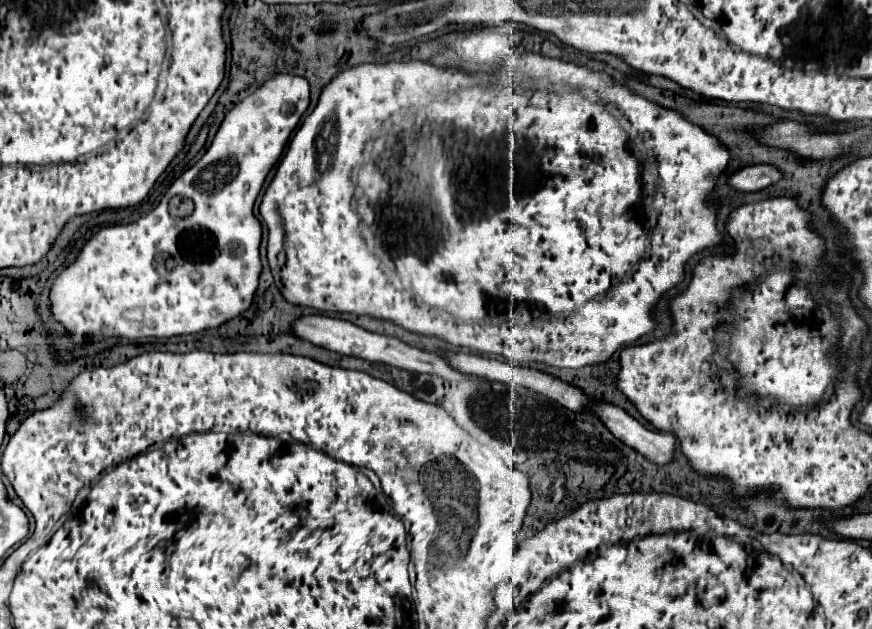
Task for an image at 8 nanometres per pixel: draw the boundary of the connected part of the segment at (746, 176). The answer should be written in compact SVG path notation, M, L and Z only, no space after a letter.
M758 164L758 166L746 166L742 170L736 170L728 176L728 186L740 192L756 192L762 190L770 184L774 184L782 174L768 164Z

